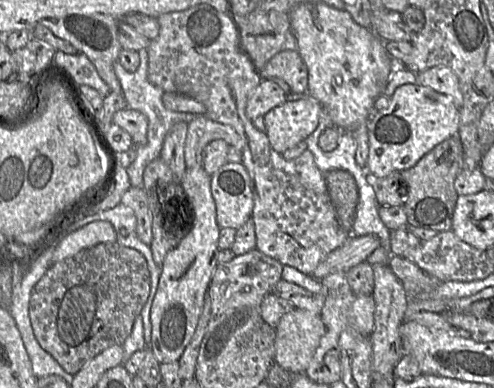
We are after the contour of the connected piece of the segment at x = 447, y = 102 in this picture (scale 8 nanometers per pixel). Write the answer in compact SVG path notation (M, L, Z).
M404 84L390 97L387 109L368 122L369 151L366 170L378 177L413 167L433 148L458 133L460 110L452 98L419 84Z

